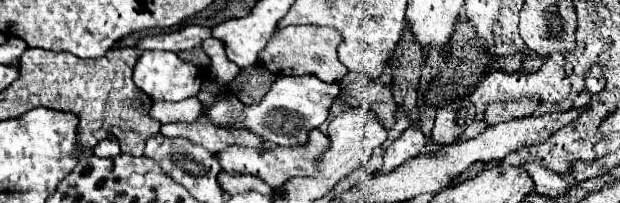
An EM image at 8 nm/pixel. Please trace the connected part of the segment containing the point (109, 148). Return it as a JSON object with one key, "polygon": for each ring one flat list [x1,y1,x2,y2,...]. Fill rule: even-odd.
{"polygon":[[101,140,94,148,94,154,103,158,117,156,120,152,119,145,111,140]]}

